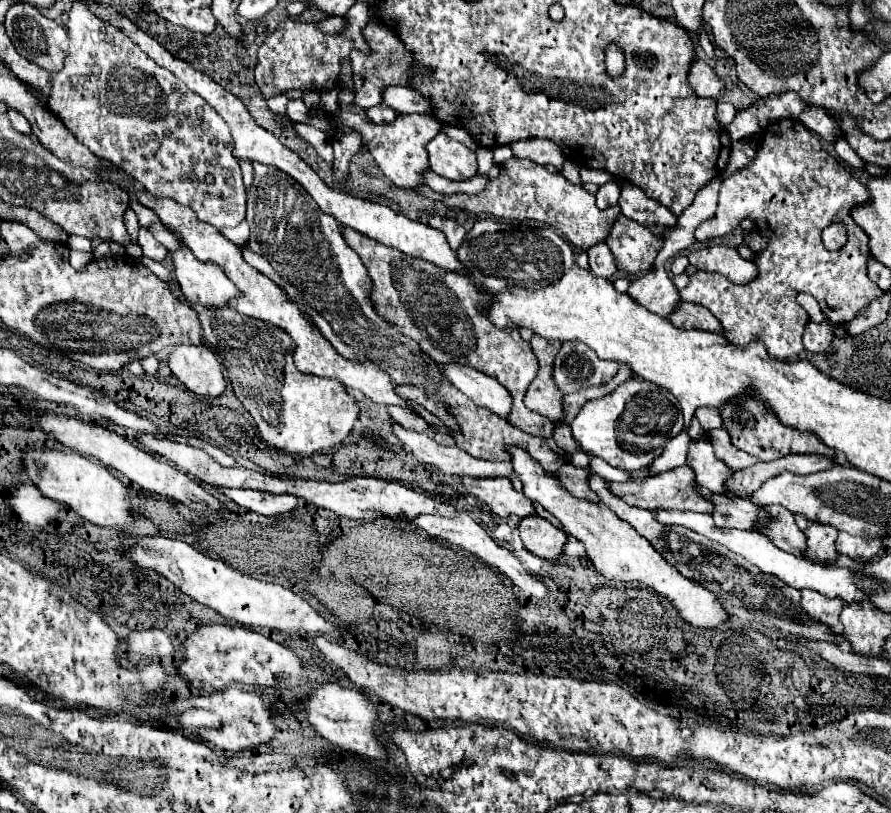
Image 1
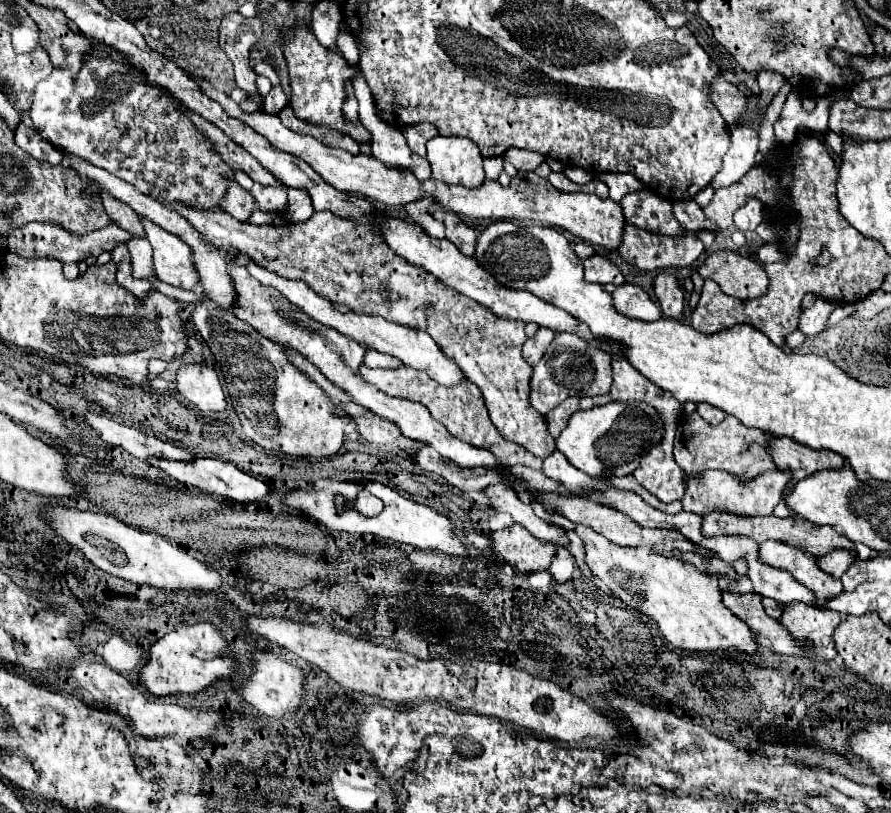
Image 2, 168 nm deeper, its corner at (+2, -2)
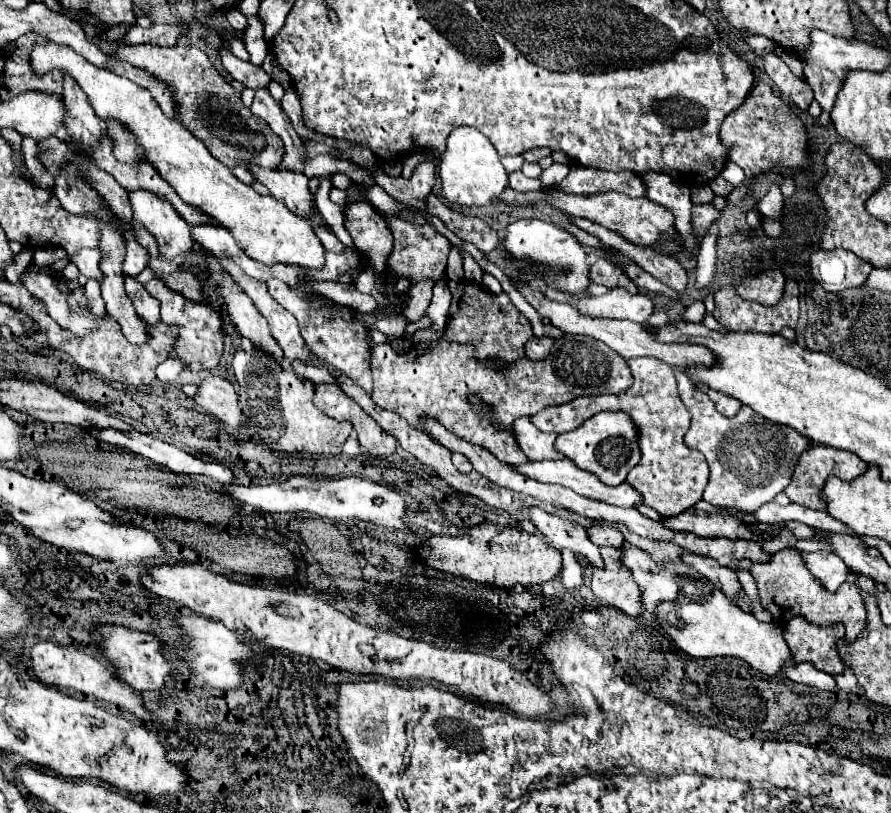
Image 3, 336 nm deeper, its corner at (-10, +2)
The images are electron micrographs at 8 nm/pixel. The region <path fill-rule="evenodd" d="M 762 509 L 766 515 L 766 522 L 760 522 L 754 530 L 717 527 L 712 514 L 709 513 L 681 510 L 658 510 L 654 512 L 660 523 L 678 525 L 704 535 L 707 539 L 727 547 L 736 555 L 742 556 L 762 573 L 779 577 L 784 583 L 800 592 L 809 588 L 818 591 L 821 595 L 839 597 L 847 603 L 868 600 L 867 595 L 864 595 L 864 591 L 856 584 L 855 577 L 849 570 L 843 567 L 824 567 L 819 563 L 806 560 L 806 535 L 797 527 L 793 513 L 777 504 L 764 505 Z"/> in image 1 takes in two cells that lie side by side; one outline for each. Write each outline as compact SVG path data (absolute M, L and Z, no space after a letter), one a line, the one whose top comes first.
M777 504L764 505L762 509L766 515L766 522L760 522L754 528L755 532L765 535L782 551L806 559L806 535L797 527L793 513Z
M658 510L654 512L657 521L660 523L664 523L664 525L678 525L704 535L707 539L727 547L729 551L736 555L742 556L751 565L761 570L762 573L779 577L784 583L800 592L805 588L809 588L818 591L821 595L839 597L843 599L843 602L847 603L868 600L867 595L864 595L864 591L856 584L855 577L849 570L843 567L824 567L819 563L795 557L795 555L782 551L779 547L773 545L773 542L766 538L765 535L760 535L755 530L717 527L712 514L709 513L681 510Z

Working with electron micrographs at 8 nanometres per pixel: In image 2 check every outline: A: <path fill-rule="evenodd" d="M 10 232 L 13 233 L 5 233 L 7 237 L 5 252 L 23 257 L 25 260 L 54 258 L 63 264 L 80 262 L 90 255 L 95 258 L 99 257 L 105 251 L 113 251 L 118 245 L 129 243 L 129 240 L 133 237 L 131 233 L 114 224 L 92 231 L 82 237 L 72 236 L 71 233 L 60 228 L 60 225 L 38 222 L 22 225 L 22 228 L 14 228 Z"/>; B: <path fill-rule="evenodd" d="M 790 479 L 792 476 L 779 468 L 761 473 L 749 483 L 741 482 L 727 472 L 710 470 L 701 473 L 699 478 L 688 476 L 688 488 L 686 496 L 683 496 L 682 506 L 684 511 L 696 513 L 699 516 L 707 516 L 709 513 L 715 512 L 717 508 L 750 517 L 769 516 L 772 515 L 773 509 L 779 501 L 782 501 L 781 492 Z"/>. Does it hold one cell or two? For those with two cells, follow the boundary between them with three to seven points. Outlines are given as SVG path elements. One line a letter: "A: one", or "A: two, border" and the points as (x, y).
A: one
B: one

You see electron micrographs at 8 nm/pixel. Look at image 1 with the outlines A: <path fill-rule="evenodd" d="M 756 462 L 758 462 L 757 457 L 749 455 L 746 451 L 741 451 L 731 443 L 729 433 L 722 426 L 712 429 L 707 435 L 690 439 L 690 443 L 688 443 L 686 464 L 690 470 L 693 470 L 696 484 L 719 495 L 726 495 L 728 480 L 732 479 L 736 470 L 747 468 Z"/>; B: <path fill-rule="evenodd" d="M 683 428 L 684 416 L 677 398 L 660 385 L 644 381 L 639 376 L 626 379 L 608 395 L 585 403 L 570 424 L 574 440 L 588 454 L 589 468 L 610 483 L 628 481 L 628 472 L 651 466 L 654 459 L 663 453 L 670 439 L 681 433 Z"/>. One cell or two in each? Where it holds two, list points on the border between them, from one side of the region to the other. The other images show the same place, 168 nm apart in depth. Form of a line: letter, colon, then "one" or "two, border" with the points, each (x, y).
A: two, border (707, 435), (711, 440), (716, 455), (735, 470)
B: two, border (588, 454), (601, 457), (610, 465), (627, 472)

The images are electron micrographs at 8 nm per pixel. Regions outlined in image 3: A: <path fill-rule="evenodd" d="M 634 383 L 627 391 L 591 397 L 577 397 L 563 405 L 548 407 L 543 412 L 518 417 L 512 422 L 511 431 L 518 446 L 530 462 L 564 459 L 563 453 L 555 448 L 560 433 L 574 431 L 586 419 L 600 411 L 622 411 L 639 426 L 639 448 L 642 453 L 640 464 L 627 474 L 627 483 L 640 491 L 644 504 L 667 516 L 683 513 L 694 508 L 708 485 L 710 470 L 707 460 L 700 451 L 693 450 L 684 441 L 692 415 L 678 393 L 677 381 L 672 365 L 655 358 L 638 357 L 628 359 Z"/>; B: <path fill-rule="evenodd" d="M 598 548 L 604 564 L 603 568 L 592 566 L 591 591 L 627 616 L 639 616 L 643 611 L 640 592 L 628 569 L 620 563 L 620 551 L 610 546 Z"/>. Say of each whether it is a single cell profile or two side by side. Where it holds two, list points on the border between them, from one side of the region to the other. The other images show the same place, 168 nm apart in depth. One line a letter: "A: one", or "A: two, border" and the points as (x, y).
A: two, border (531, 415), (531, 422), (537, 428), (544, 432), (555, 432), (557, 434)
B: one

